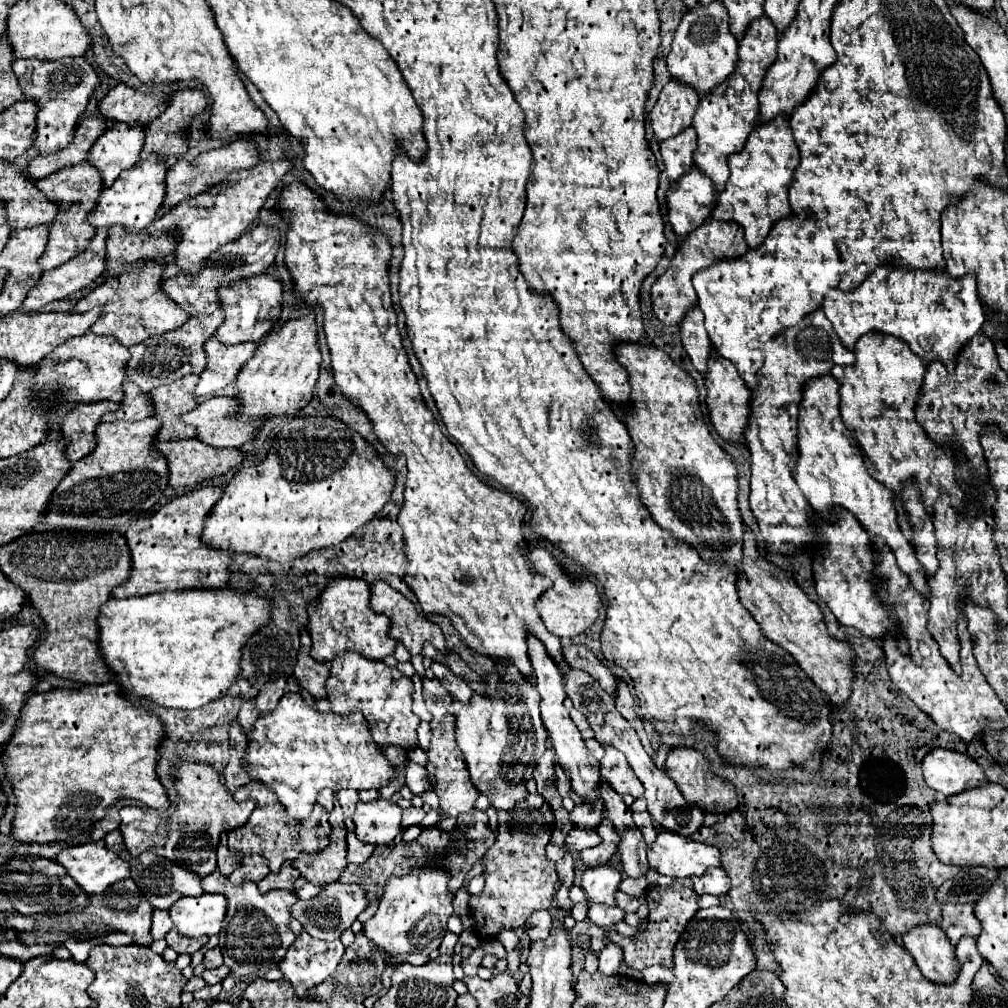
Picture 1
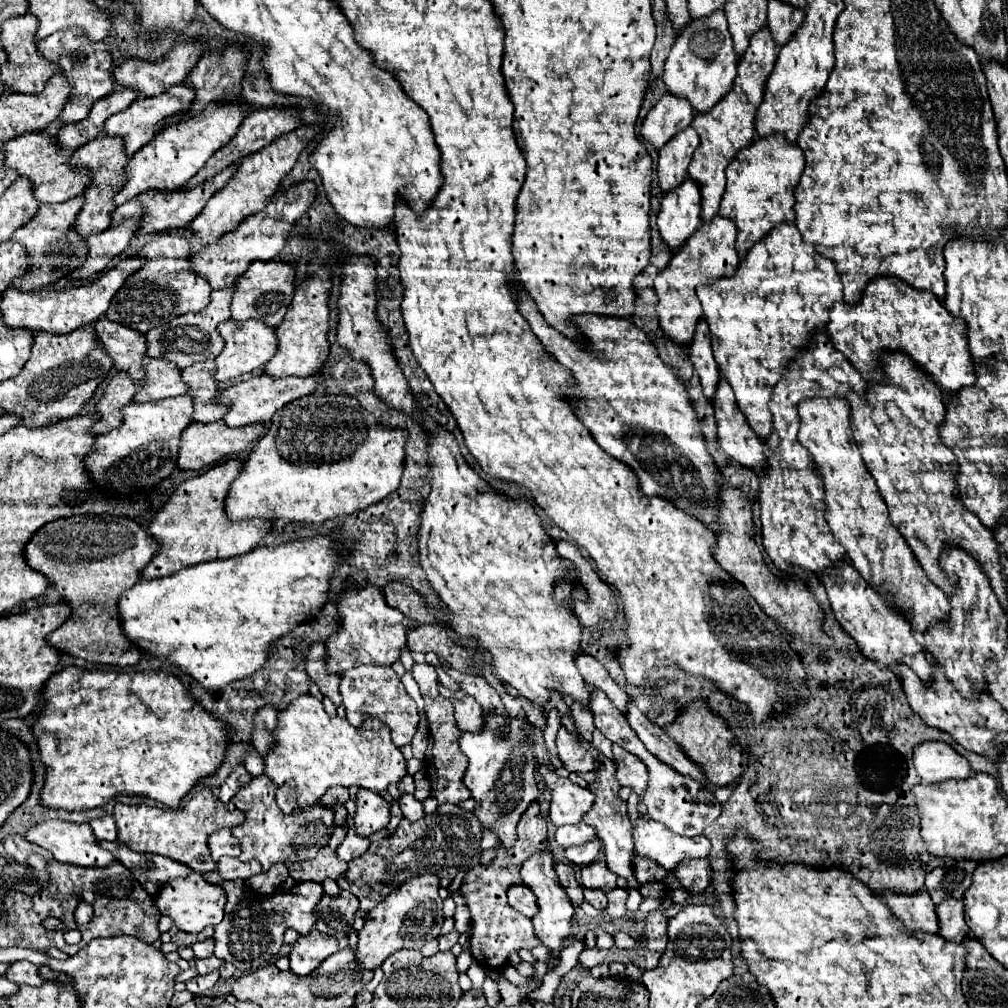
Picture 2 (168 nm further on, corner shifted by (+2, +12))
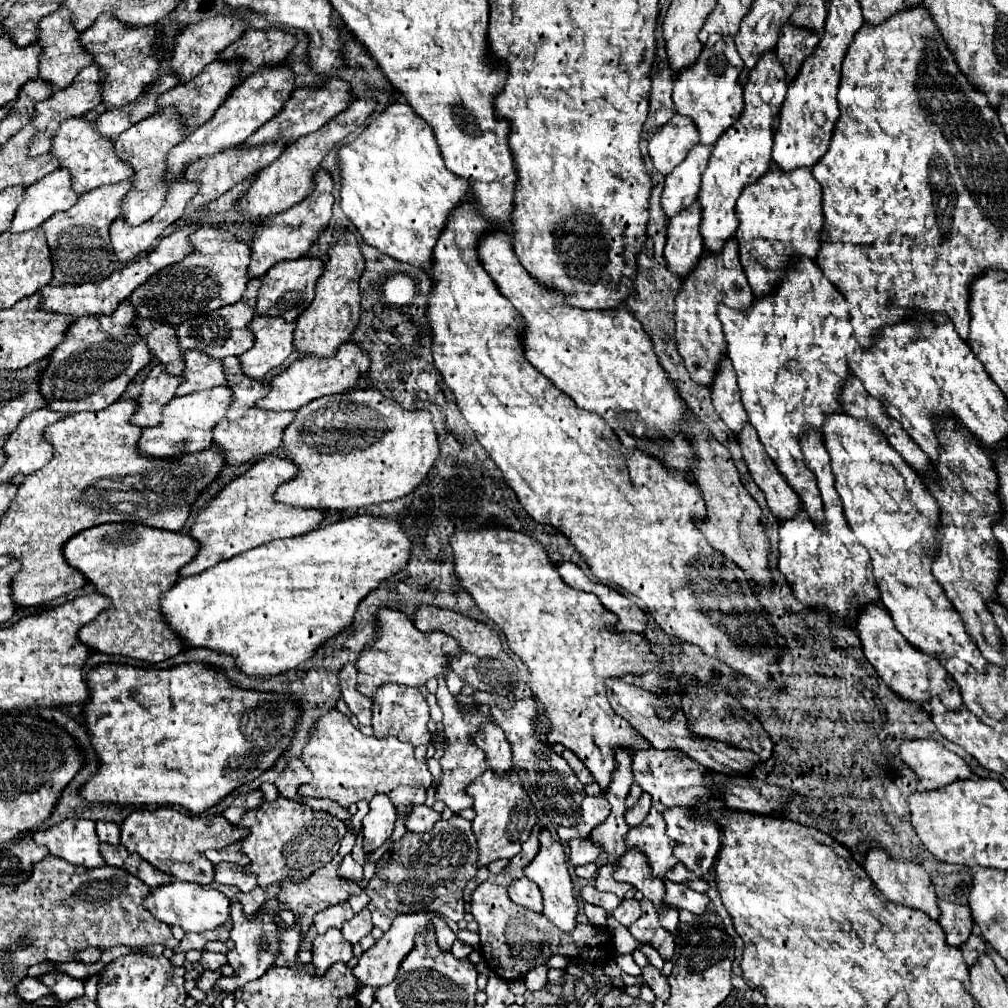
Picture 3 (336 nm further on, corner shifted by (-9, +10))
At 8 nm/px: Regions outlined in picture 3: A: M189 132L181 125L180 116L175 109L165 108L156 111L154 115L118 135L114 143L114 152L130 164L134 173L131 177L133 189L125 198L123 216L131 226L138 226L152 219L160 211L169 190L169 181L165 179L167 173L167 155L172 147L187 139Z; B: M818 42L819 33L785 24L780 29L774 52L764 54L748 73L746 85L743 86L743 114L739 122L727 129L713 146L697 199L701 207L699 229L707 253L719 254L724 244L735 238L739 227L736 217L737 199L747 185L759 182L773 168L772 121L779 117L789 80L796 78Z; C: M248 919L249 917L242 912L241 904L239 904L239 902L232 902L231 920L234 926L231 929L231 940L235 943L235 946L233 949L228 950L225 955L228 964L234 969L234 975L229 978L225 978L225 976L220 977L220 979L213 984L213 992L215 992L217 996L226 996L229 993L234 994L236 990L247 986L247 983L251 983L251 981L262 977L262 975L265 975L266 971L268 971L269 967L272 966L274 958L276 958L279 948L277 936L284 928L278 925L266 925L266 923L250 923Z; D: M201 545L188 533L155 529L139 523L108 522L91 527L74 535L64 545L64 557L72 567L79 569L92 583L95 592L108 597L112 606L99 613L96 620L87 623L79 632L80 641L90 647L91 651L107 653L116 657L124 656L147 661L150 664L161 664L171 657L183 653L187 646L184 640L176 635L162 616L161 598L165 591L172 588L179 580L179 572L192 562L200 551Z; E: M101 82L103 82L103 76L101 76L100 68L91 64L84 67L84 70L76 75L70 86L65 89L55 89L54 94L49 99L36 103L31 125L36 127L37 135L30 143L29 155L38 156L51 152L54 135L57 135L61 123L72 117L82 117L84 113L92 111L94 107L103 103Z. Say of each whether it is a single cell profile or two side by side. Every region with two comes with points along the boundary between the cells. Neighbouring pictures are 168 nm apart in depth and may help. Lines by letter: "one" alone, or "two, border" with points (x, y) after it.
A: one
B: two, border (774, 52), (781, 66), (788, 80)
C: one
D: one
E: one

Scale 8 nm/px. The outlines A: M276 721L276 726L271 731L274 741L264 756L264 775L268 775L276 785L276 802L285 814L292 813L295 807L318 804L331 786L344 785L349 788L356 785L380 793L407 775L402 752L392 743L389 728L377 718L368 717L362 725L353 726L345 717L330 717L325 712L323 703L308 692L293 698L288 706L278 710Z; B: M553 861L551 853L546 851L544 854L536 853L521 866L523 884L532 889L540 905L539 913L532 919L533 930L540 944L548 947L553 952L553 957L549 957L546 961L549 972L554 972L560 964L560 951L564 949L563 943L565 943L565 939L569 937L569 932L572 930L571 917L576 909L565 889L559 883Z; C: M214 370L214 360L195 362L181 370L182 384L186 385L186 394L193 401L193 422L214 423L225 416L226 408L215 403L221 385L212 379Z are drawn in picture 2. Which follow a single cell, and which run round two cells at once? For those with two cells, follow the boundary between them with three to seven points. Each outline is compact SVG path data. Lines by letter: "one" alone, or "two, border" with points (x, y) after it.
A: one
B: one
C: one

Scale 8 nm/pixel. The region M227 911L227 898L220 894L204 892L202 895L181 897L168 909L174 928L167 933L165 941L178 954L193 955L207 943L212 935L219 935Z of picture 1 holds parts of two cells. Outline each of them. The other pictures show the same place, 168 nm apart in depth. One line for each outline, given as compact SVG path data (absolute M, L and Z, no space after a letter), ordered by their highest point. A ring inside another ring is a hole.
M204 892L202 895L181 897L168 909L174 928L184 937L219 935L227 911L227 898Z
M173 928L165 936L165 941L167 941L167 945L169 945L171 949L174 949L176 953L193 955L195 951L199 951L204 947L208 941L208 937L203 936L197 939L184 937L184 935L179 934L176 928Z

